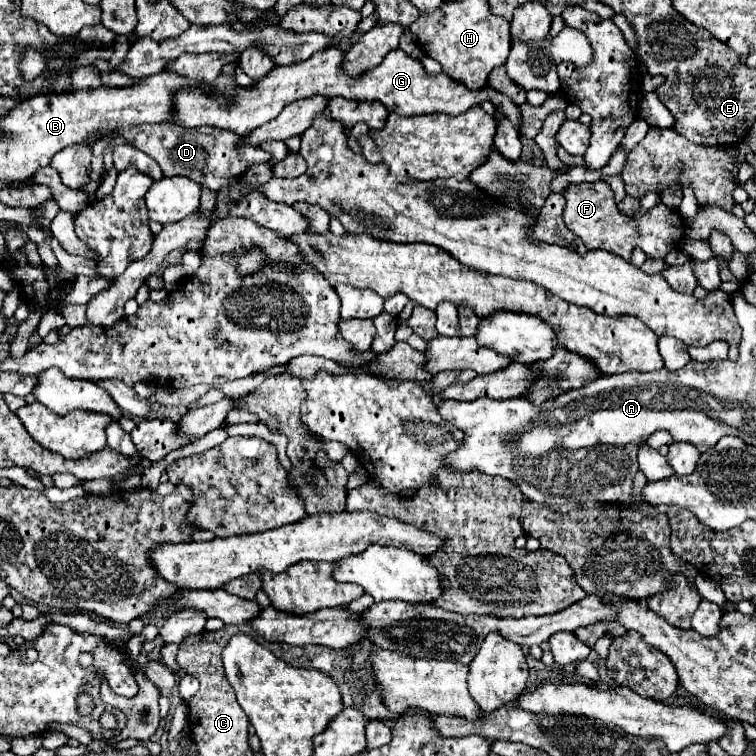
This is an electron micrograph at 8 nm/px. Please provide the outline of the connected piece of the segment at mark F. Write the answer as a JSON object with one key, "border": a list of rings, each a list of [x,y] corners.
{"border":[[[594,181],[594,183],[570,183],[564,191],[560,191],[566,199],[564,207],[564,223],[566,227],[578,235],[588,249],[606,249],[612,253],[618,253],[630,260],[631,252],[640,247],[648,257],[652,259],[664,259],[676,245],[678,225],[682,229],[682,217],[664,203],[658,203],[656,207],[648,209],[646,213],[638,217],[628,217],[618,211],[618,205],[614,203],[612,189],[606,181]]]}

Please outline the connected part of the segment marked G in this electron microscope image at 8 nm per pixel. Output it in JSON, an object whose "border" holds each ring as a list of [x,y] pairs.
{"border":[[[328,47],[318,53],[314,53],[306,61],[296,61],[290,65],[274,67],[260,83],[252,89],[238,87],[230,75],[234,71],[234,65],[226,67],[222,75],[212,83],[212,87],[220,87],[220,91],[236,91],[236,103],[232,107],[220,107],[216,99],[208,99],[208,95],[200,95],[200,91],[182,91],[176,95],[176,109],[180,109],[180,119],[172,119],[184,127],[202,127],[202,125],[212,125],[218,129],[232,131],[240,137],[248,135],[248,131],[260,127],[262,123],[272,121],[288,103],[294,103],[298,99],[308,99],[322,95],[326,99],[332,97],[344,97],[344,99],[360,99],[360,101],[380,101],[388,111],[394,111],[396,115],[422,115],[422,113],[450,113],[450,115],[460,115],[462,111],[468,111],[470,107],[482,103],[482,101],[492,101],[498,105],[504,115],[512,121],[512,125],[518,129],[520,127],[520,113],[518,107],[502,93],[494,89],[480,89],[480,91],[470,91],[462,83],[454,83],[448,75],[430,75],[424,71],[422,63],[408,57],[402,49],[390,51],[380,65],[362,71],[358,77],[352,77],[344,69],[346,65],[346,51],[338,47]]]}

